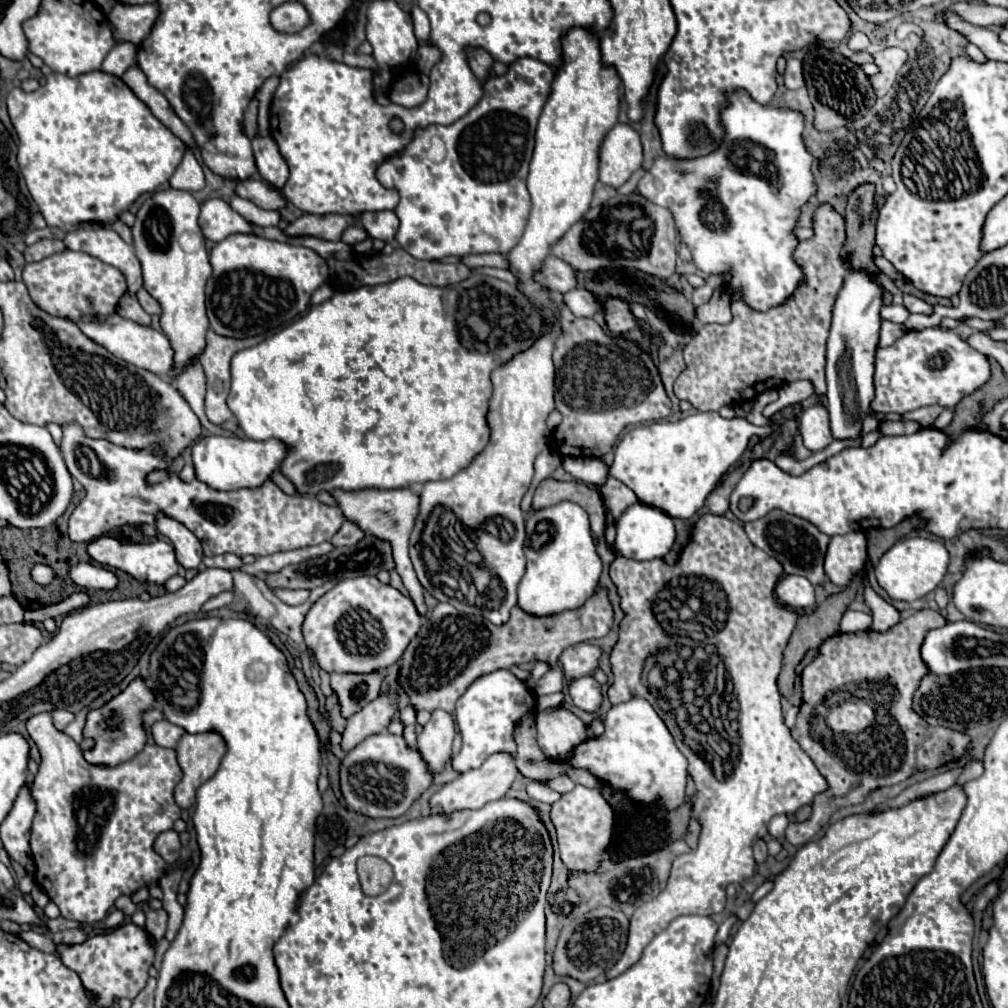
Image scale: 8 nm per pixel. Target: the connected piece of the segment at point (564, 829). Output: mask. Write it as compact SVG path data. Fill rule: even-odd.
M575 787L571 793L565 793L557 803L551 805L551 821L557 831L559 855L567 871L571 873L599 871L603 859L609 855L615 827L615 811L601 797L599 789Z

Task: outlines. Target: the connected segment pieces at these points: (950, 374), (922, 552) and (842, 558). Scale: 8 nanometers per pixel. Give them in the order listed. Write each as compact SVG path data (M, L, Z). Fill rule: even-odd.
M937 327L905 331L891 347L877 349L875 353L875 397L871 411L903 415L925 405L955 407L965 395L985 385L989 377L987 357L957 333Z
M907 537L897 541L877 563L875 567L875 577L881 589L891 599L897 601L915 601L925 597L927 593L935 591L939 583L943 581L947 573L947 563L949 563L949 553L943 547L943 543L925 539L925 537Z
M861 531L833 535L825 553L825 575L831 583L845 587L867 561L867 539Z

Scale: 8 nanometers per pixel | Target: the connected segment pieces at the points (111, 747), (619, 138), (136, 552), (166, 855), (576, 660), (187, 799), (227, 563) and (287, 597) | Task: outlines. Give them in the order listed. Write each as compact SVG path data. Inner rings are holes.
M135 677L125 691L121 691L119 695L115 695L113 699L109 699L105 705L91 709L87 713L87 721L83 727L83 737L85 739L93 739L93 747L91 749L83 749L83 757L85 761L89 761L91 765L101 765L101 767L117 767L129 759L133 759L137 753L143 751L145 743L147 743L147 731L143 727L143 713L147 709L151 709L151 703L155 701L155 696L151 688L149 688L144 680ZM115 713L117 715L117 729L111 731L111 721L109 715Z
M617 123L599 149L599 179L605 185L623 185L643 165L639 133L629 123Z
M103 535L87 543L87 553L99 565L129 573L133 578L149 583L165 583L169 577L176 575L179 569L173 545L163 539L153 543L121 543L115 537Z
M173 829L163 831L163 833L155 839L153 849L155 849L155 853L159 853L167 863L173 863L173 861L179 857L179 849L181 849L179 835L177 835Z
M587 643L567 647L561 653L561 663L563 663L563 669L565 669L565 677L573 679L573 677L589 675L593 671L593 667L597 667L599 653L601 653L599 647L587 645Z
M217 731L185 733L175 751L183 769L183 779L175 787L175 801L181 809L189 809L195 805L197 789L217 773L227 745Z
M225 553L225 555L213 555L213 557L203 557L203 565L213 563L213 567L223 567L223 569L241 569L243 561L237 555Z
M277 589L275 595L277 595L283 603L287 603L287 605L301 605L301 603L309 597L309 591L307 591L307 589L297 589L297 591Z

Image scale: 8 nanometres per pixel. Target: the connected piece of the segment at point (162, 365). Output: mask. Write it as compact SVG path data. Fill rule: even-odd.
M117 313L107 317L105 321L91 321L91 319L81 319L77 321L77 325L81 327L81 331L91 337L93 341L97 341L99 345L107 347L115 357L135 365L135 367L141 367L141 369L147 369L155 375L163 375L163 377L169 377L169 369L173 369L173 349L169 349L169 339L155 331L153 327L143 327L135 321L129 321L129 319L123 319L119 317Z

